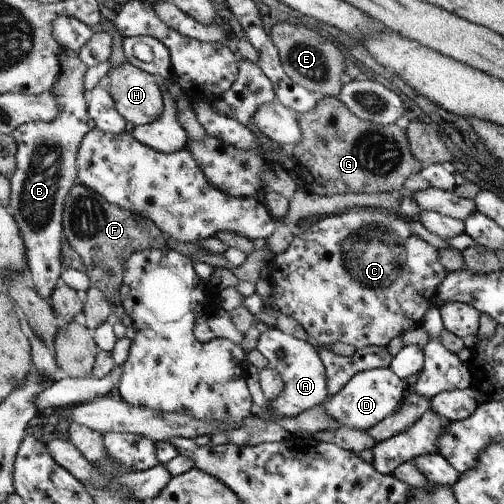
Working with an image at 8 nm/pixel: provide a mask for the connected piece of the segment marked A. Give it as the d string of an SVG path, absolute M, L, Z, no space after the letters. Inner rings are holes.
M273 327L262 332L256 349L268 360L268 367L276 370L284 378L285 391L276 401L271 403L276 415L281 418L296 417L310 408L320 407L327 401L329 393L325 367L318 355L317 348ZM280 351L284 352L284 358L276 356Z

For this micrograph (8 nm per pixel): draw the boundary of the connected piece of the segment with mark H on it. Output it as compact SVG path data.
M128 62L111 68L104 80L107 92L112 96L118 113L133 125L154 123L163 113L163 97L156 77L136 68Z

